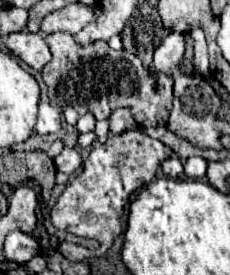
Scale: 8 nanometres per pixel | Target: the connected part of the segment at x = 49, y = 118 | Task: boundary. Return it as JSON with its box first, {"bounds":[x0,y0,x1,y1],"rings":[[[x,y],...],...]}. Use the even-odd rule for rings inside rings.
{"bounds":[36,97,62,135],"rings":[[[44,97],[40,101],[40,111],[38,111],[38,123],[36,123],[36,131],[40,135],[46,133],[56,133],[62,129],[62,111],[54,105],[50,105],[50,101]]]}

